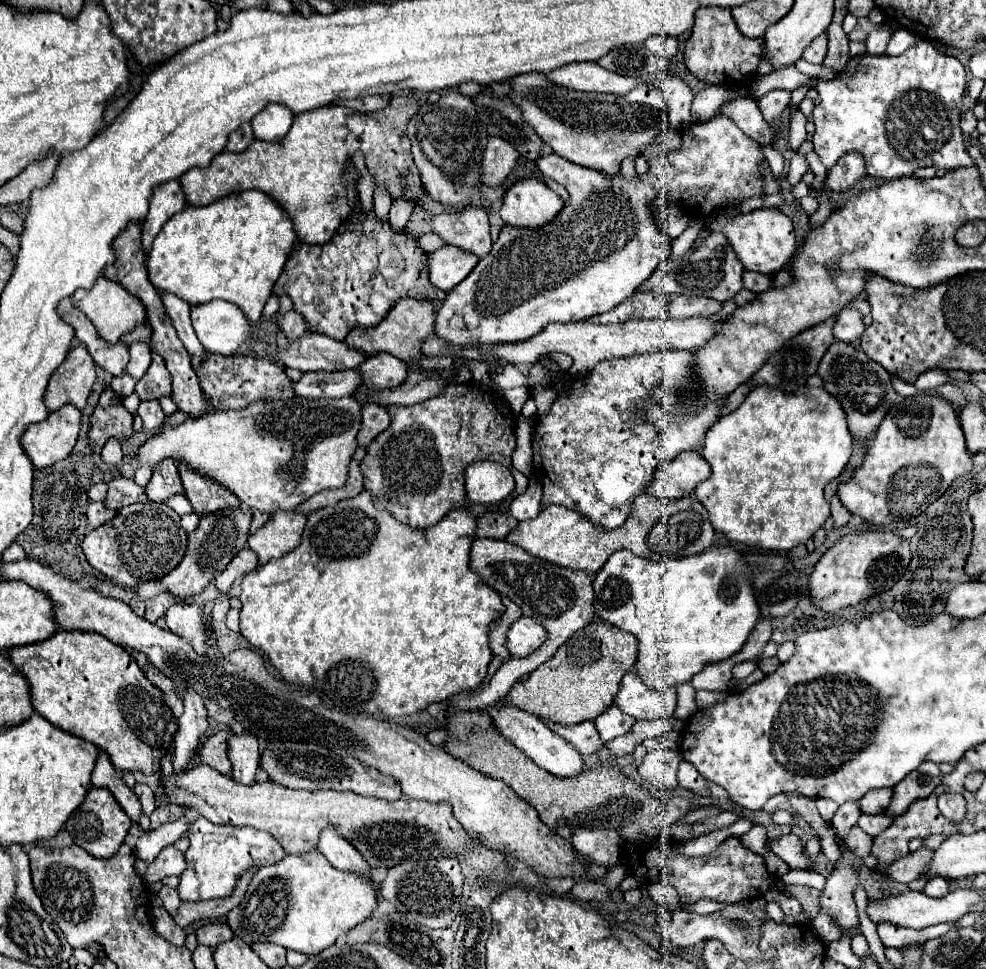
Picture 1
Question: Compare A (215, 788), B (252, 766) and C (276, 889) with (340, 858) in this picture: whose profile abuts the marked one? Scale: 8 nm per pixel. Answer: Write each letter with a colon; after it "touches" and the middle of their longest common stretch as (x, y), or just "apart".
A: touches (346, 839)
B: apart
C: touches (337, 867)

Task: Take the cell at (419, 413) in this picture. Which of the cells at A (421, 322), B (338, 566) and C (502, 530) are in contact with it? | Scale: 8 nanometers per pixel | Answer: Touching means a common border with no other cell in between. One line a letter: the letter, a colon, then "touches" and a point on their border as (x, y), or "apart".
A: apart
B: touches (408, 522)
C: apart

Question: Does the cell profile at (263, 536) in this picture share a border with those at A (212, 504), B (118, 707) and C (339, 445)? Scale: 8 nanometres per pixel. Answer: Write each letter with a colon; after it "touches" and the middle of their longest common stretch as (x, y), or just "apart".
A: apart
B: apart
C: touches (283, 510)

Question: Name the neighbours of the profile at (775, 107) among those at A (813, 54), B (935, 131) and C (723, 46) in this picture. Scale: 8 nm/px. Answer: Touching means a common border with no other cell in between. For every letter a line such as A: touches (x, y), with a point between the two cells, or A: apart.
A: apart
B: touches (775, 89)
C: apart

